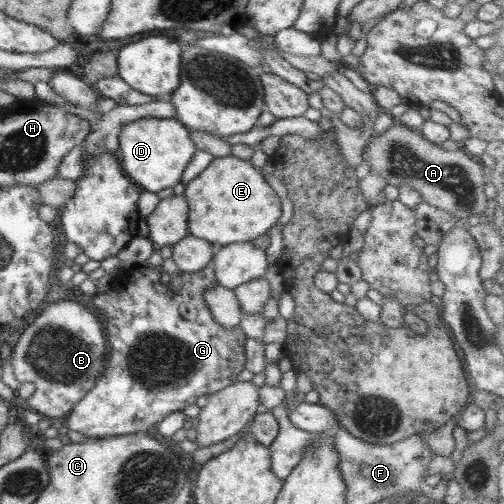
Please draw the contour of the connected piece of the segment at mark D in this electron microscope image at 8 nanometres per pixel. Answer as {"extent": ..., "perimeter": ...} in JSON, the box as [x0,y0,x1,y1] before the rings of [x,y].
{"extent":[118,118,197,193],"perimeter":[[[141,118],[134,122],[127,122],[122,125],[118,138],[118,157],[124,174],[142,190],[148,192],[158,193],[163,188],[172,188],[180,183],[183,172],[197,150],[195,143],[190,138],[189,129],[176,118]]]}

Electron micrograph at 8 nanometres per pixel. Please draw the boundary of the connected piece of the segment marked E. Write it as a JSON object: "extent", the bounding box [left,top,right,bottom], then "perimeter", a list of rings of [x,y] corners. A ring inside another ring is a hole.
{"extent":[185,155,282,247],"perimeter":[[[234,155],[214,157],[212,163],[198,177],[191,180],[185,188],[188,205],[187,225],[189,234],[211,242],[215,247],[230,243],[251,242],[258,236],[269,232],[282,214],[281,200],[266,177],[256,170],[250,161]]]}

